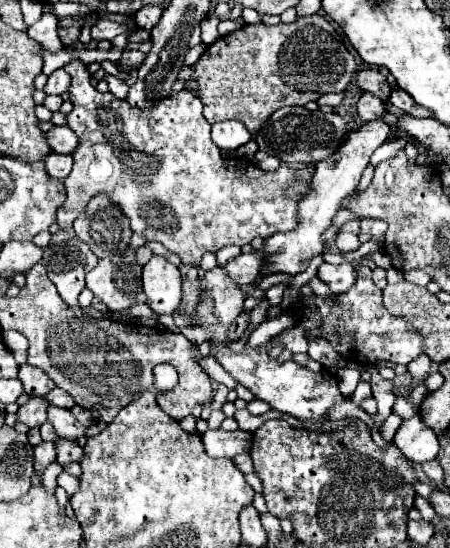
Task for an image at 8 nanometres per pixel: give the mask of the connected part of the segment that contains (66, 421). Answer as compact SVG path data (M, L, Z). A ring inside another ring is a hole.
M48 405L48 421L54 425L56 435L66 439L78 439L86 433L86 427L82 427L68 409Z

